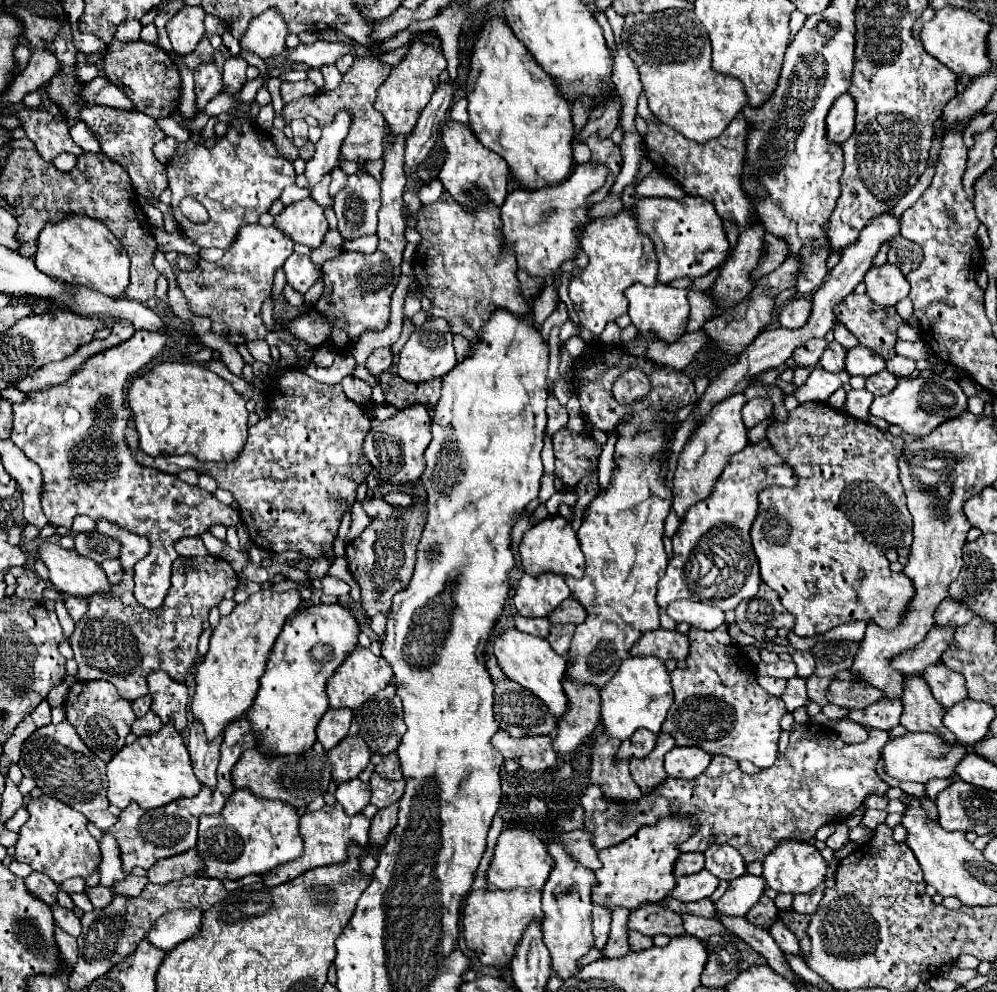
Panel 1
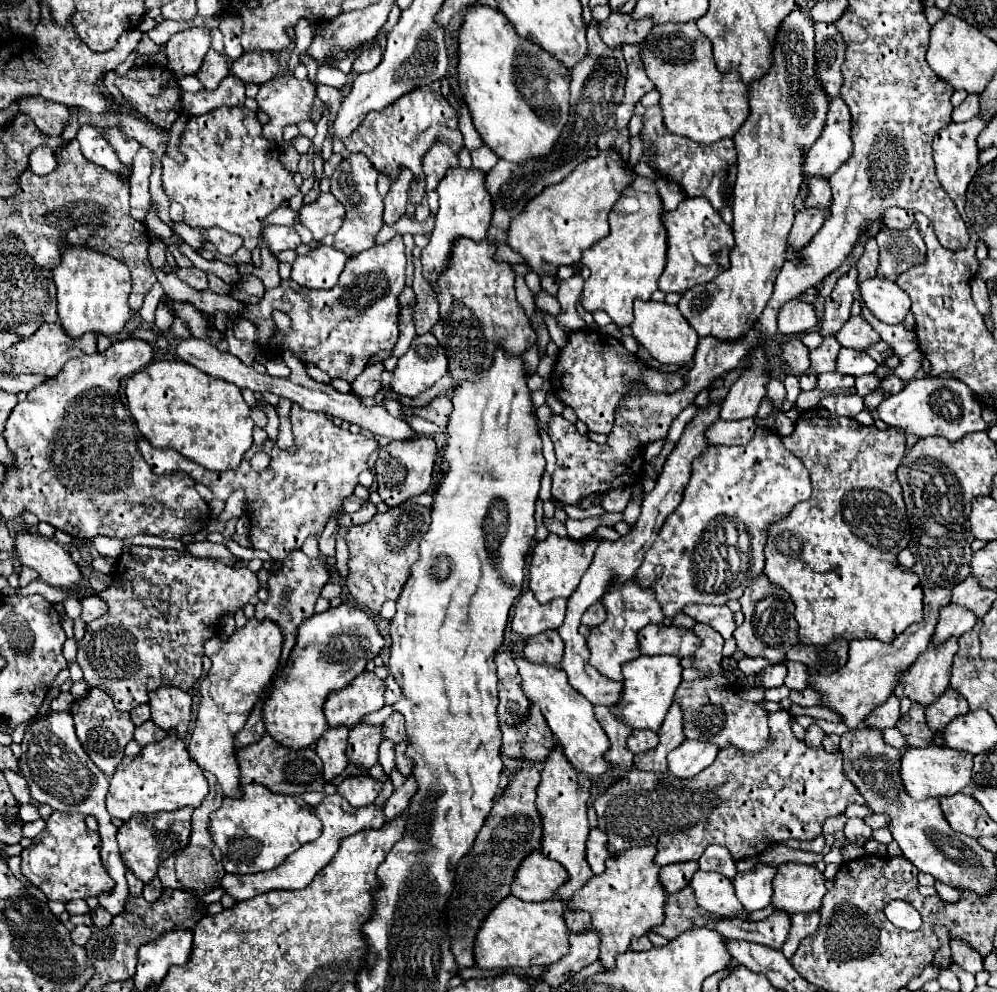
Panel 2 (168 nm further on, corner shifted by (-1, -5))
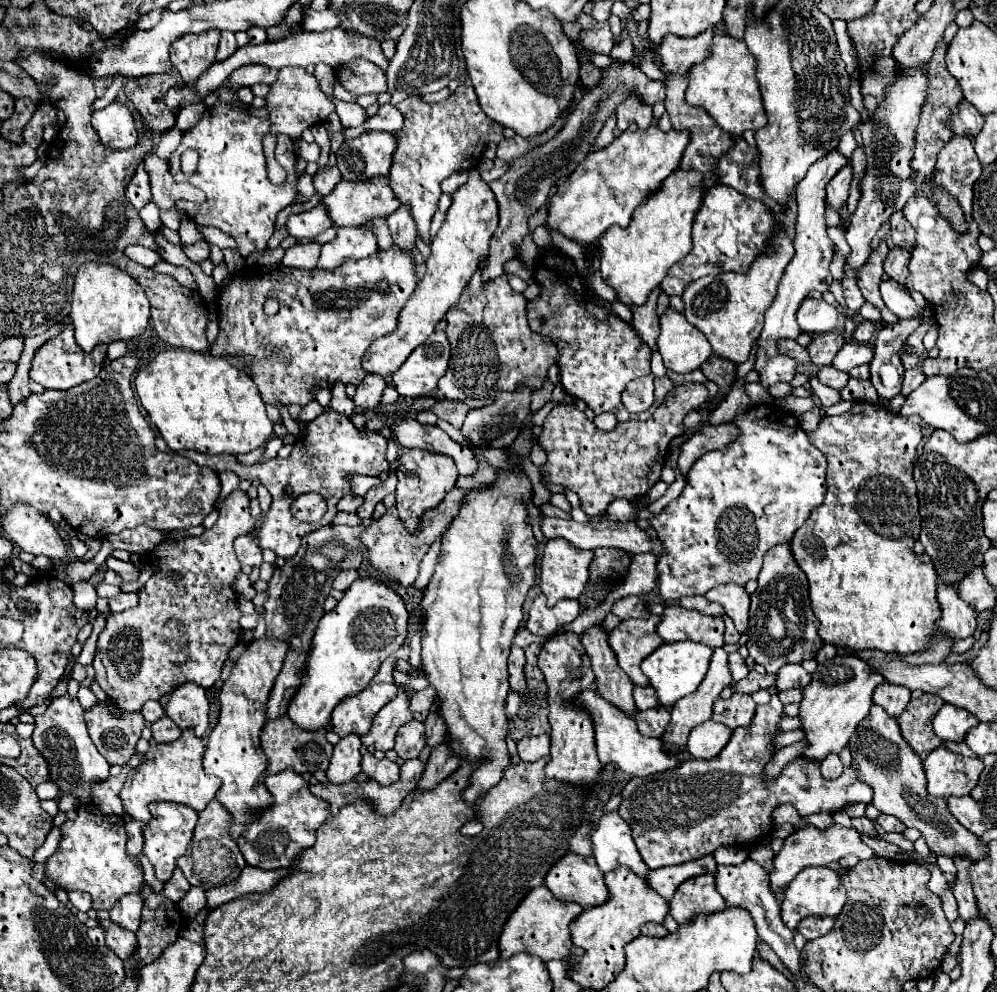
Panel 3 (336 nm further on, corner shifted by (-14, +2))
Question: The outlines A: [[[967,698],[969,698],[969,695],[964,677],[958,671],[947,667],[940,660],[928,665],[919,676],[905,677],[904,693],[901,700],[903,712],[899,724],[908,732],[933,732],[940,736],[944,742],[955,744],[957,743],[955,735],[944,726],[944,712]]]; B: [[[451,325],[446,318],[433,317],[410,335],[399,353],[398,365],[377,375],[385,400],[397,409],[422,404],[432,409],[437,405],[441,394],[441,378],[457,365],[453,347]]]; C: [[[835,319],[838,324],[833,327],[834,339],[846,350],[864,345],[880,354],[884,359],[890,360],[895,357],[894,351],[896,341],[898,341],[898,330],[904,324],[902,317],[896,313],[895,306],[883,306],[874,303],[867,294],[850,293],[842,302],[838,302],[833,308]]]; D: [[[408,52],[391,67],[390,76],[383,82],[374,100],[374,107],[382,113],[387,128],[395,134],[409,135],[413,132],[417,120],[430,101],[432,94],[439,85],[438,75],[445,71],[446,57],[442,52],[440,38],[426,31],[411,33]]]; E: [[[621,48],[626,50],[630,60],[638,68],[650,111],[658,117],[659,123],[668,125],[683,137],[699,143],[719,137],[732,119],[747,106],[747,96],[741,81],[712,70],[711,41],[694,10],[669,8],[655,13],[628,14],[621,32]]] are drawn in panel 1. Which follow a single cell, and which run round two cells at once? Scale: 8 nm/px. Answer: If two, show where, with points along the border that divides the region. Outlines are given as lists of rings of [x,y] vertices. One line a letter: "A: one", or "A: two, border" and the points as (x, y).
A: two, border (921, 674), (931, 690), (932, 696), (944, 710)
B: two, border (395, 368), (394, 370), (400, 376), (411, 382), (419, 382), (434, 377), (440, 378)
C: two, border (838, 323), (843, 324), (860, 343)
D: one
E: one

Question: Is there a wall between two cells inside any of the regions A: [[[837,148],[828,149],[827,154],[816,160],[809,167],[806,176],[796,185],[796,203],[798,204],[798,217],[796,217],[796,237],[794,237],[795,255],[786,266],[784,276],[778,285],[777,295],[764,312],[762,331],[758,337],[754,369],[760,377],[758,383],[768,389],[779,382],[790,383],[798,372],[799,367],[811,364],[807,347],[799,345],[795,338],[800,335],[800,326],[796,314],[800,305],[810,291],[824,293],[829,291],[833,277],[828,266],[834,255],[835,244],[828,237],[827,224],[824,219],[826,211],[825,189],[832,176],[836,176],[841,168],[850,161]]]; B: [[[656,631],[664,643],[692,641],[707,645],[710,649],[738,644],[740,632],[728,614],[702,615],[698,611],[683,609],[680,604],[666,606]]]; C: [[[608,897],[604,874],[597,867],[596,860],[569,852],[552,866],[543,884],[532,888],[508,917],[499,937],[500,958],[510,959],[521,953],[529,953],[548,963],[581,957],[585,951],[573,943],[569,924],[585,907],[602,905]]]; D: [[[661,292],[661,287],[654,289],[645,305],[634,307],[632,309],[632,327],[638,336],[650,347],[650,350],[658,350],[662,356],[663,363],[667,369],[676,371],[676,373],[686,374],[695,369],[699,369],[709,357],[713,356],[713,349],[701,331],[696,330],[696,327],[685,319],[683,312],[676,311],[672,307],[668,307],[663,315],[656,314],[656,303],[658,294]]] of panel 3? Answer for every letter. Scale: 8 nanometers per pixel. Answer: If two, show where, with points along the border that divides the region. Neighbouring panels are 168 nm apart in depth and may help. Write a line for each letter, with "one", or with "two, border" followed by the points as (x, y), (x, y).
A: two, border (794, 339), (781, 339), (777, 343), (776, 348), (781, 354), (790, 357), (798, 367)
B: two, border (718, 616), (724, 623), (724, 634), (722, 637), (726, 646)
C: two, border (542, 884), (557, 898), (565, 901), (575, 901), (584, 908)
D: two, border (657, 316), (658, 334), (655, 339), (657, 349)

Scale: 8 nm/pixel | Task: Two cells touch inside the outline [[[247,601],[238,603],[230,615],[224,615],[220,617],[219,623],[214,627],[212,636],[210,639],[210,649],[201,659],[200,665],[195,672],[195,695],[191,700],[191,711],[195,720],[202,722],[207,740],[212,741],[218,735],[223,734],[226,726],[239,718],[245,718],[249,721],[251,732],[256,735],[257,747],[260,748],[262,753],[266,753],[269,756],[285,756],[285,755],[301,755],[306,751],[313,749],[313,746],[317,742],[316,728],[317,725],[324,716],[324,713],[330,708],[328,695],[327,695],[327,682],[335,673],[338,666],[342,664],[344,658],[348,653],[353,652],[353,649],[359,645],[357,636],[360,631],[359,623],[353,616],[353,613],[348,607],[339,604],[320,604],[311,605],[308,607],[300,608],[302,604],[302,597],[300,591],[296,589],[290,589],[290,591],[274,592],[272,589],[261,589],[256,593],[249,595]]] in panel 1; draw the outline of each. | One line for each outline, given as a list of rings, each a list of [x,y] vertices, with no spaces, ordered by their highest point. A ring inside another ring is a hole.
[[[262,588],[249,596],[247,601],[238,603],[230,615],[220,617],[212,631],[210,649],[194,671],[196,692],[190,709],[195,720],[202,722],[209,741],[223,734],[230,722],[243,718],[253,705],[269,653],[287,617],[300,608],[303,600],[296,589],[275,593]]]
[[[320,604],[298,608],[289,615],[271,649],[253,705],[246,710],[244,718],[249,721],[251,732],[256,735],[257,747],[269,756],[301,755],[313,749],[317,742],[316,728],[330,708],[327,682],[342,664],[348,653],[359,645],[359,623],[348,607],[339,604]]]

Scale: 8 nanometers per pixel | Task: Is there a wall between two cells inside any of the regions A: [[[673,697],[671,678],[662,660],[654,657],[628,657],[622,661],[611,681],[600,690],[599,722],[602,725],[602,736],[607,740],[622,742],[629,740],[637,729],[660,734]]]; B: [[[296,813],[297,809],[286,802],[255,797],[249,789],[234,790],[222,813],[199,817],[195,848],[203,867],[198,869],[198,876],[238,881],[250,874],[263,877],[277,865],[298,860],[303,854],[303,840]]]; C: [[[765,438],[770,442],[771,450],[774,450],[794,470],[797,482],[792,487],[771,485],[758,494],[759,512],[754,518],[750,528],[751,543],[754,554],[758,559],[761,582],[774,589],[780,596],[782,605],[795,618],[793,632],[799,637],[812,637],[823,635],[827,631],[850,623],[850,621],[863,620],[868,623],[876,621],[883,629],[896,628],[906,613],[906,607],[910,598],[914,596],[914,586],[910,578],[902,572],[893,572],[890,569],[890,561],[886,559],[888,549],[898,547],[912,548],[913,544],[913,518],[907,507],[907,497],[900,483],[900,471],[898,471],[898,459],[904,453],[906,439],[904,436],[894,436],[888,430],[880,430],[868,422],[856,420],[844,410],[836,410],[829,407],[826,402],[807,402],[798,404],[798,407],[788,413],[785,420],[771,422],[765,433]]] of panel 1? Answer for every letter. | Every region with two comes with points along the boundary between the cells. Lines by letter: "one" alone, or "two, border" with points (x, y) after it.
A: one
B: one
C: one

